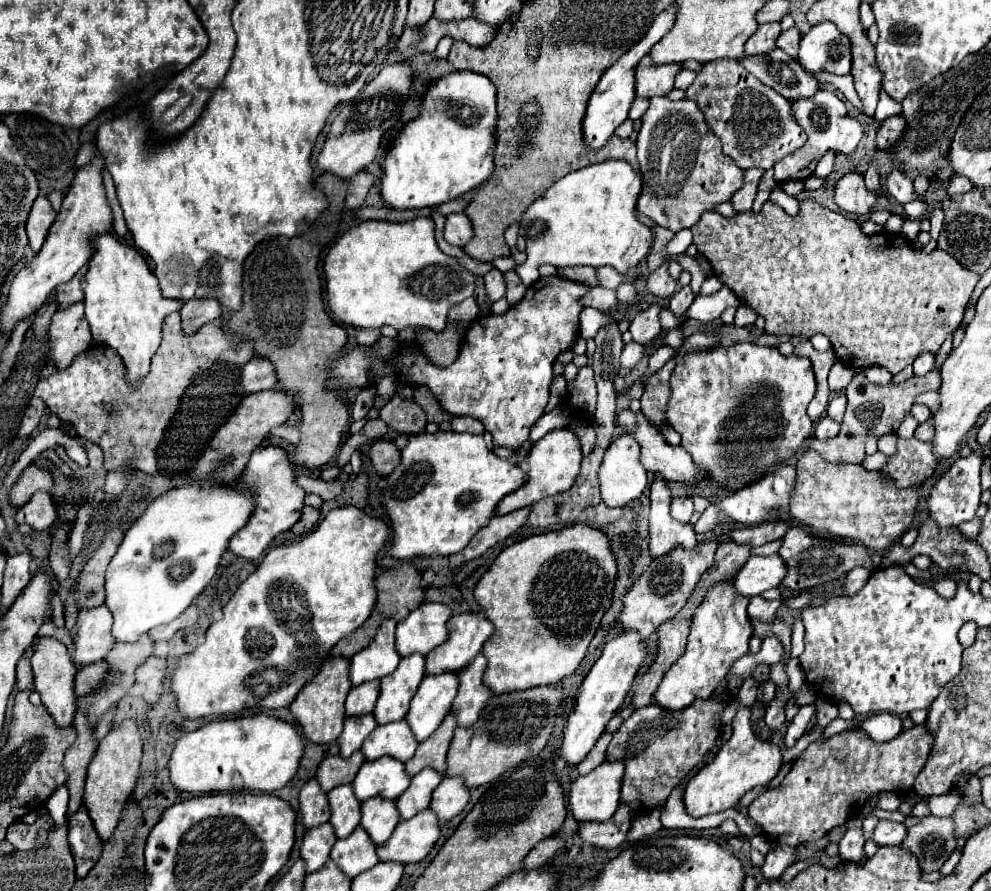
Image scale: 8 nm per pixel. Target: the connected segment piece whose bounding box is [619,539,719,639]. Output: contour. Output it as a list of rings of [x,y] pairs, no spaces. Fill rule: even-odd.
[[[703,541],[697,545],[697,549],[673,549],[673,553],[667,553],[661,559],[655,559],[643,575],[627,589],[627,593],[621,597],[623,611],[619,615],[621,633],[639,633],[641,639],[647,639],[663,621],[677,615],[687,597],[693,593],[699,577],[709,569],[713,563],[713,555],[717,551],[719,541]]]

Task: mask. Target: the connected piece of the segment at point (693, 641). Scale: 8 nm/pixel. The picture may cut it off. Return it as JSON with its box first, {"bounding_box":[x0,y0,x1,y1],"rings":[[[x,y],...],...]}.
{"bounding_box":[655,585,753,711],"rings":[[[715,585],[709,589],[703,605],[693,615],[691,633],[687,639],[685,653],[669,667],[661,685],[655,693],[655,703],[665,711],[681,711],[687,709],[695,699],[709,699],[717,683],[727,675],[729,667],[743,655],[749,653],[749,639],[753,635],[753,627],[747,615],[747,597],[737,597],[733,593],[733,585]]]}

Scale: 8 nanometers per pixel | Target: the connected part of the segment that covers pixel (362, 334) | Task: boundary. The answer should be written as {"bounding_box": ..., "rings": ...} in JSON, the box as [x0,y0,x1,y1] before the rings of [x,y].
{"bounding_box":[355,329,381,345],"rings":[[[357,329],[355,337],[361,345],[373,345],[381,337],[381,331],[379,329]]]}

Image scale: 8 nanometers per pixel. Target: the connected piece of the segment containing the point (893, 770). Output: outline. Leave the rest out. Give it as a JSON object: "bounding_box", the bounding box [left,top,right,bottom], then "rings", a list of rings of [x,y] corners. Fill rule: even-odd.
{"bounding_box":[749,725,931,847],"rings":[[[915,725],[909,731],[901,731],[895,739],[887,743],[875,743],[863,729],[843,731],[823,741],[819,739],[799,755],[799,759],[793,763],[791,771],[781,781],[781,785],[767,789],[757,799],[753,799],[753,803],[749,805],[749,817],[761,827],[763,835],[769,839],[771,845],[797,847],[807,841],[817,841],[825,833],[829,833],[831,829],[843,825],[849,817],[853,817],[861,809],[865,799],[869,799],[871,795],[883,791],[895,791],[895,793],[911,791],[915,777],[925,767],[929,749],[931,749],[931,737],[925,725]]]}

